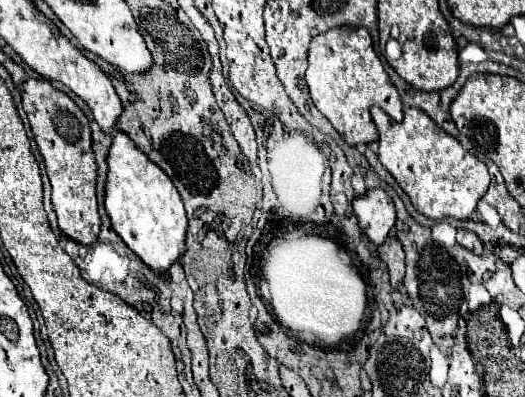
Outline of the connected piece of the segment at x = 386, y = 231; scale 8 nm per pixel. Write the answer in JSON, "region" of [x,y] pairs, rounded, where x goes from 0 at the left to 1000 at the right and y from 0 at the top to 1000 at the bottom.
{"region":[[[701,476],[693,491],[678,496],[670,516],[690,587],[712,617],[731,612],[754,562],[754,526],[743,491],[728,476]]]}

